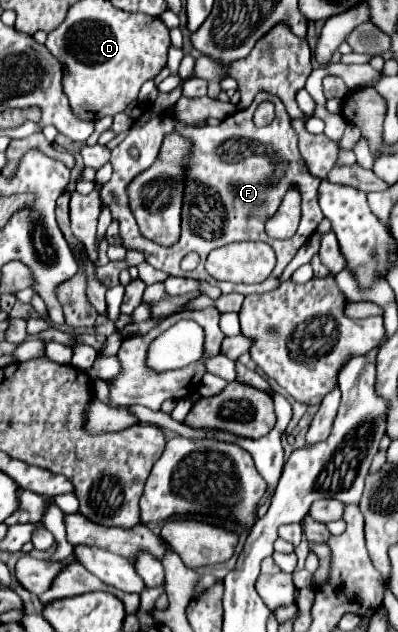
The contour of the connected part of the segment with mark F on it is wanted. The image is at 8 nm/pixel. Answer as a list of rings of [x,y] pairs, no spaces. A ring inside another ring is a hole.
[[[269,92],[257,94],[253,104],[247,110],[239,110],[239,112],[227,116],[219,126],[187,128],[187,126],[177,124],[173,116],[153,116],[151,122],[147,122],[143,128],[135,128],[123,140],[123,144],[119,144],[111,152],[111,164],[113,164],[113,176],[107,184],[103,184],[101,198],[111,208],[113,218],[119,220],[119,224],[121,224],[123,246],[127,250],[135,248],[135,250],[145,252],[147,262],[157,270],[165,270],[171,276],[189,276],[189,278],[197,278],[197,280],[207,280],[209,284],[219,286],[223,290],[223,294],[229,294],[229,292],[251,294],[251,292],[275,290],[279,286],[279,276],[285,270],[285,266],[293,260],[297,250],[311,238],[317,224],[323,220],[323,212],[317,202],[317,186],[321,184],[321,178],[317,178],[309,172],[303,156],[299,154],[297,132],[291,126],[291,118],[289,118],[283,102]],[[266,100],[275,102],[275,120],[265,128],[257,128],[253,124],[253,112],[261,102]],[[175,128],[183,136],[193,140],[193,158],[189,162],[189,174],[187,174],[189,178],[185,180],[181,238],[177,240],[175,246],[157,246],[157,242],[149,242],[145,236],[141,236],[137,224],[131,220],[125,186],[133,180],[133,176],[137,176],[139,172],[143,172],[145,168],[149,168],[153,164],[153,160],[159,154],[161,140],[165,138],[165,134],[173,132]],[[131,148],[139,150],[137,158],[131,156]],[[291,184],[297,184],[301,188],[303,224],[299,224],[299,230],[293,238],[273,240],[265,234],[265,222],[267,222],[267,218],[271,218],[277,212],[277,208],[283,200],[283,194],[287,192],[287,186],[291,186]],[[235,240],[267,242],[277,254],[277,266],[273,270],[273,278],[267,278],[263,284],[255,284],[253,288],[245,286],[245,284],[241,284],[241,288],[231,288],[231,284],[217,282],[215,278],[211,278],[203,268],[207,254],[215,248],[231,244]],[[189,252],[197,252],[201,256],[201,266],[193,272],[183,272],[179,268],[179,264],[181,264],[183,256]]]

